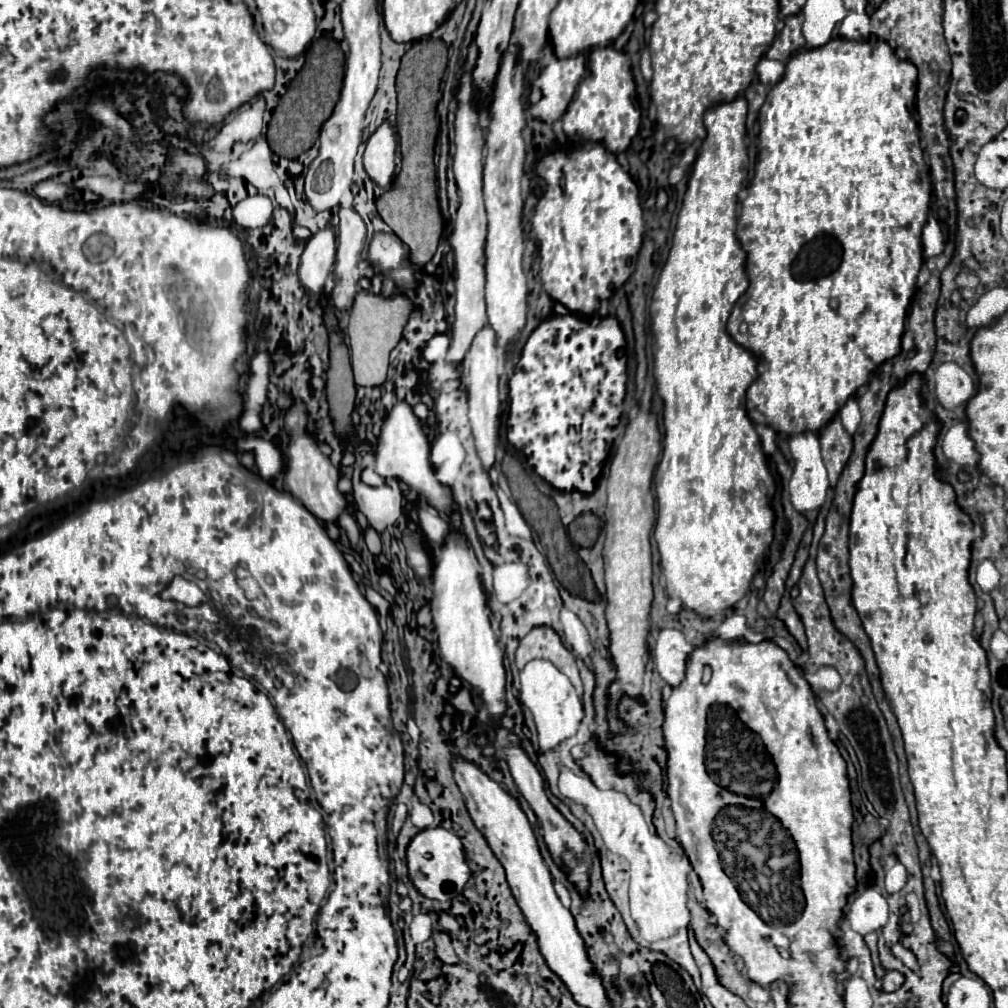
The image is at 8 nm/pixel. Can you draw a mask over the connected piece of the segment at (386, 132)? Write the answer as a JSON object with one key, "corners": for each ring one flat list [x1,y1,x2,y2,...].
{"corners":[[385,120,367,140,365,154,363,154,363,166,369,178,379,188,389,188,389,184,395,178,395,130]]}

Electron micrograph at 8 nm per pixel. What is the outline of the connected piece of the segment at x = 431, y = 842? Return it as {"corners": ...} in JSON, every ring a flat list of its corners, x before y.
{"corners":[[427,828,421,830,407,848,407,866,409,866,409,878,413,886,431,900,451,900,457,894,461,894,465,882,469,880,471,872,467,866,467,858,463,852,461,840,445,830,445,828]]}

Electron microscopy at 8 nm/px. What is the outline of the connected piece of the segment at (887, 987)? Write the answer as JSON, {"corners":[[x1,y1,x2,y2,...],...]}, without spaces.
{"corners":[[893,970,887,972,887,974,883,976,883,990,885,990,885,992,895,992,895,990,903,984,903,980,905,980,905,978,903,978,901,972,897,972,897,970,895,970,895,972,893,972]]}

